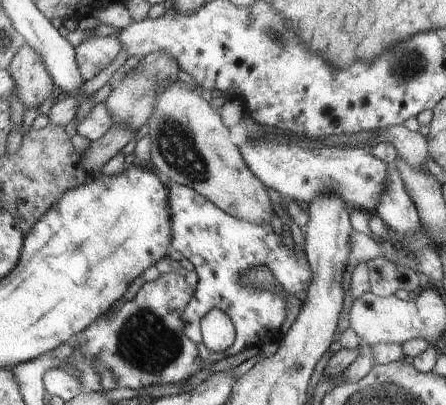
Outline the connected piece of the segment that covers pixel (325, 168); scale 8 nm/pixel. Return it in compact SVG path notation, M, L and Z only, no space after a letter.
M252 137L240 147L250 169L264 181L266 187L276 189L282 197L288 197L288 201L306 201L310 203L320 193L334 193L340 195L350 209L366 209L374 213L380 193L384 191L384 183L388 179L388 165L372 153L366 151L366 147L358 145L354 149L334 149L334 147L300 147L294 143L284 141L254 141Z

